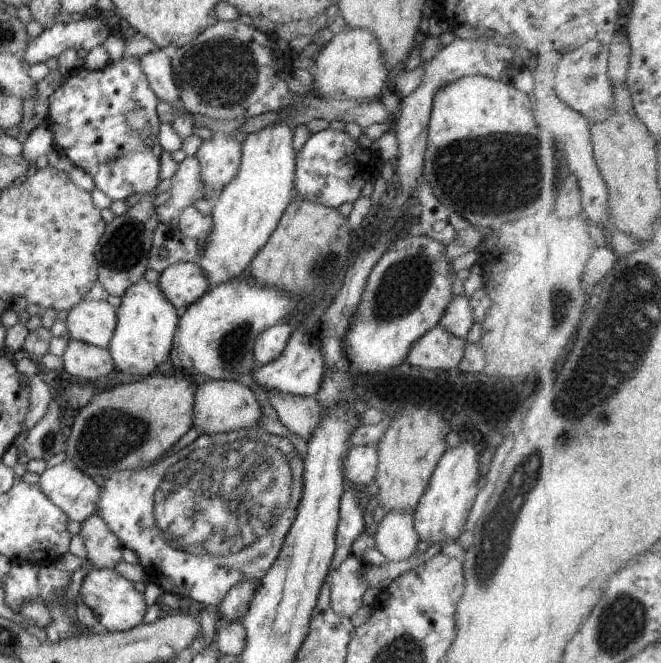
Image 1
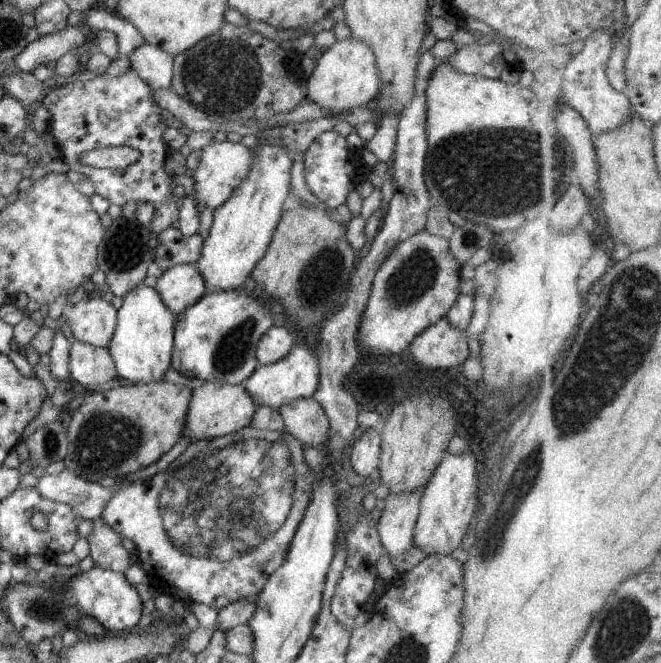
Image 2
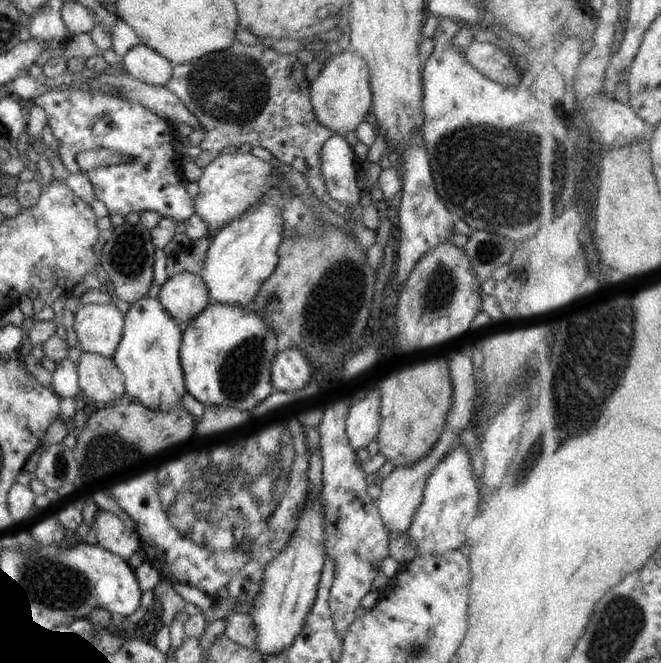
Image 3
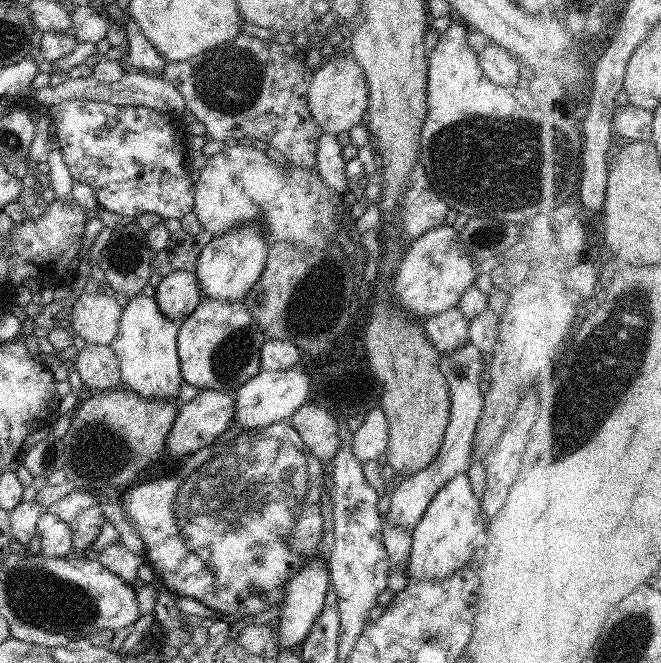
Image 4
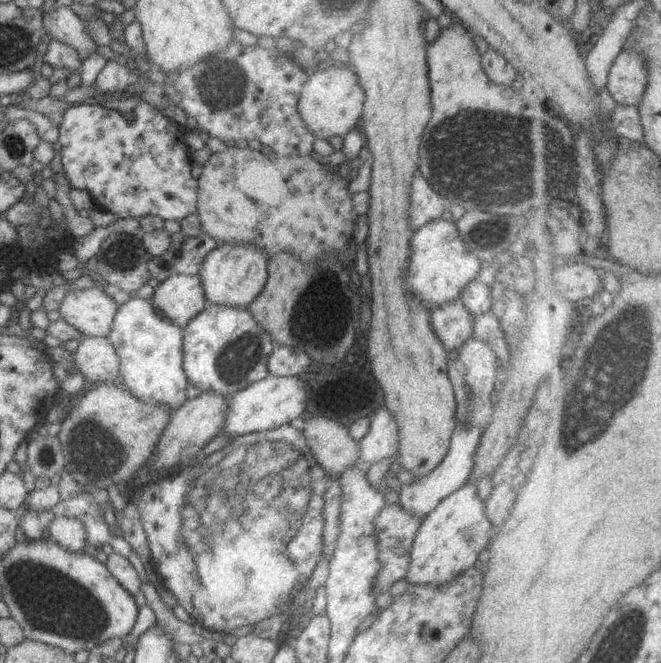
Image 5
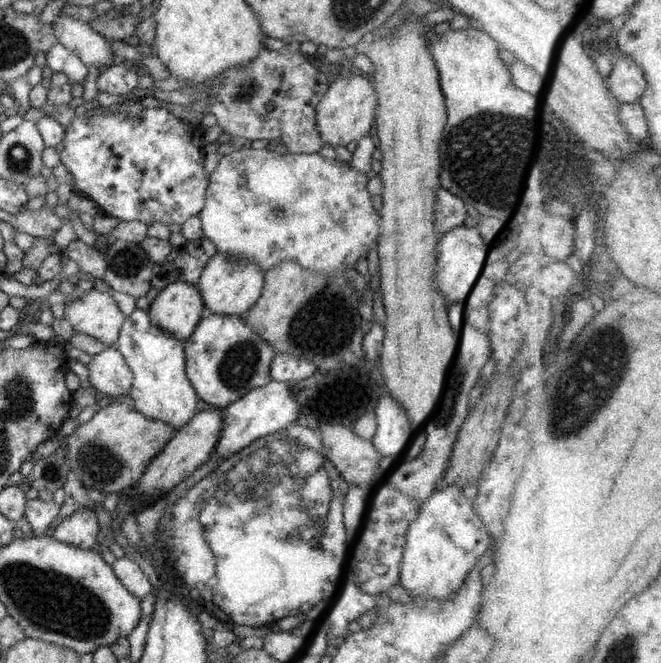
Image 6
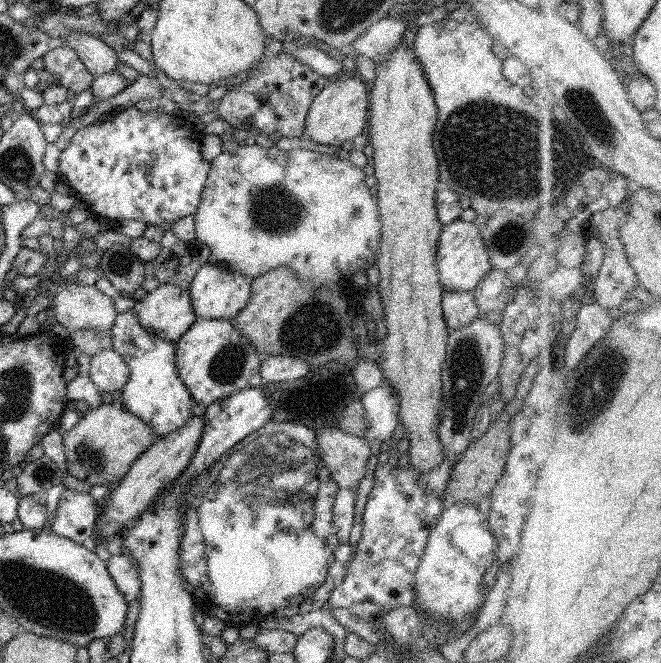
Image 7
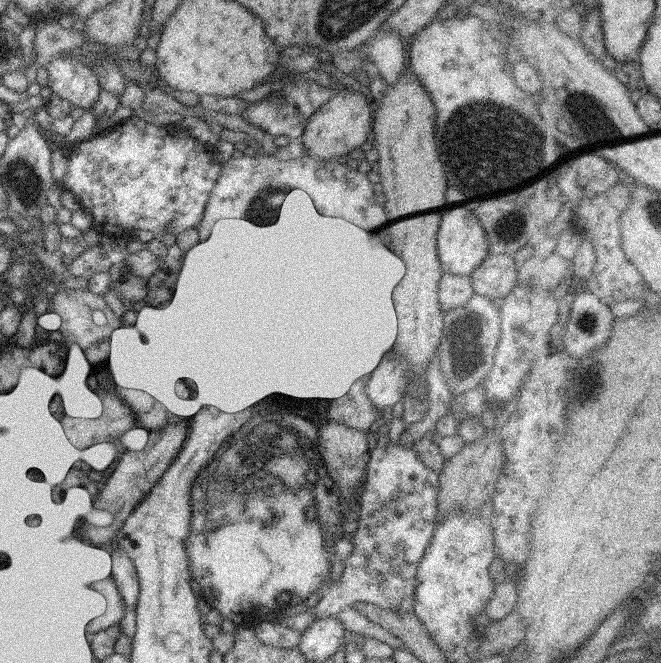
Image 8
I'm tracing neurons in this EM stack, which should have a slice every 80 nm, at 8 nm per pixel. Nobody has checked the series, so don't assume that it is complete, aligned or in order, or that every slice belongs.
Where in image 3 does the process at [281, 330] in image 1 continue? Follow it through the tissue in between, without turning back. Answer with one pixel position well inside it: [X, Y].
[292, 370]

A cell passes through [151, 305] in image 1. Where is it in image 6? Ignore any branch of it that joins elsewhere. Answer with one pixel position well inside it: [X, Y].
[159, 388]

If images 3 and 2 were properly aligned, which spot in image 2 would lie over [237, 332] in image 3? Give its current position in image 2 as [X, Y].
[229, 321]

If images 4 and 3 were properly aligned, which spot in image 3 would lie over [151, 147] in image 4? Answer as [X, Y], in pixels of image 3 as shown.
[152, 151]

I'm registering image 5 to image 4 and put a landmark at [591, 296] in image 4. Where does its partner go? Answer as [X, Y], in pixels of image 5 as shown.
[595, 293]

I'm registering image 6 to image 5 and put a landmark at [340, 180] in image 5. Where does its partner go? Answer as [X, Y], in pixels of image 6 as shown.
[353, 183]

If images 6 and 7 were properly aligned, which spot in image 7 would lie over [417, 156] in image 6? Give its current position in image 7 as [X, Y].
[409, 152]

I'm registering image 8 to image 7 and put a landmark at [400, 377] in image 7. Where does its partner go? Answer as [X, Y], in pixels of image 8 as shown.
[395, 365]

